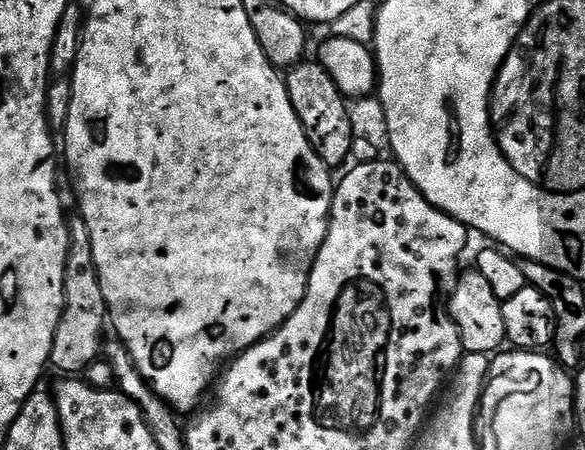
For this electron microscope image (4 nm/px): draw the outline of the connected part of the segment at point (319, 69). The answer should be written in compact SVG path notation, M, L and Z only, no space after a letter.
M305 60L287 71L288 95L290 104L294 104L294 112L298 112L298 120L302 120L302 128L320 159L329 168L337 168L352 157L351 146L354 139L350 116L347 114L348 102L343 92L336 86L324 66L316 60Z

